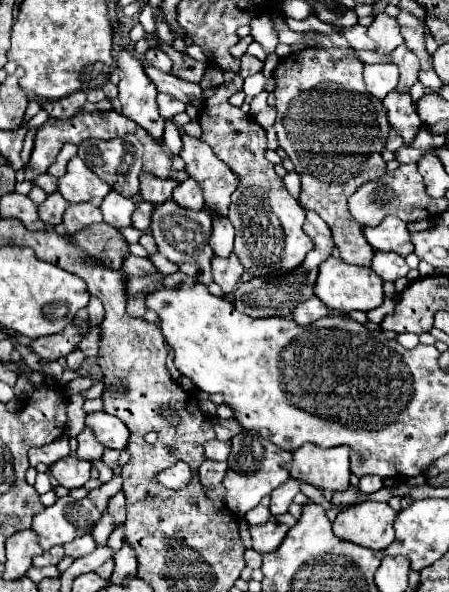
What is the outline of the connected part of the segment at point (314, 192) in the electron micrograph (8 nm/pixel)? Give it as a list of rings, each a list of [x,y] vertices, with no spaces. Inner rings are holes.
[[[340,32],[328,36],[320,34],[316,48],[292,52],[282,58],[274,70],[278,110],[274,126],[280,148],[284,148],[302,178],[298,202],[306,210],[314,210],[330,226],[334,244],[344,262],[370,266],[374,250],[366,242],[362,226],[350,216],[346,200],[358,186],[386,172],[386,162],[380,152],[388,138],[390,124],[382,101],[366,91],[362,66],[364,62],[360,62]],[[326,154],[354,156],[356,160],[326,160]]]

